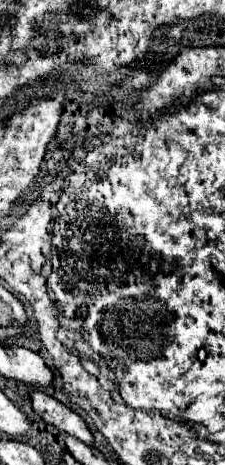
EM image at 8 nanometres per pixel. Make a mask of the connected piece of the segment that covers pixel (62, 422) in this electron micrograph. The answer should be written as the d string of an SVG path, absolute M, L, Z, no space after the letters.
M33 391L31 393L31 403L33 403L33 409L35 413L51 423L53 427L57 427L61 433L67 433L67 435L73 435L77 437L79 441L83 443L89 443L93 445L95 439L87 427L87 423L83 421L83 417L75 411L71 411L67 405L63 405L61 401L49 397L47 393L41 393L41 391Z

